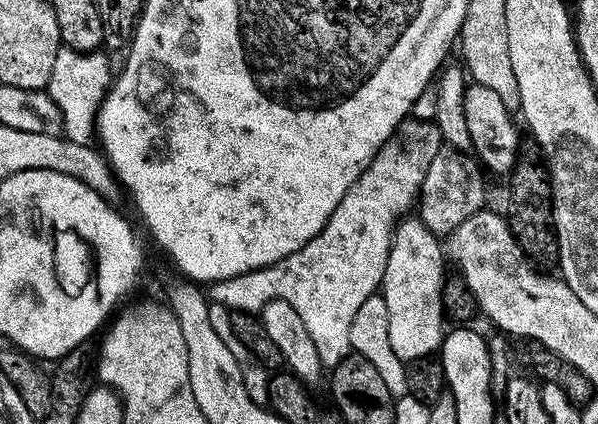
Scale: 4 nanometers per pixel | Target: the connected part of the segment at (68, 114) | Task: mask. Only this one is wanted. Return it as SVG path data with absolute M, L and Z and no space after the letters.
M62 47L55 55L55 67L51 67L47 92L61 112L61 133L75 143L88 145L95 137L97 112L101 110L101 104L111 84L109 61L103 54L101 51L80 53Z

